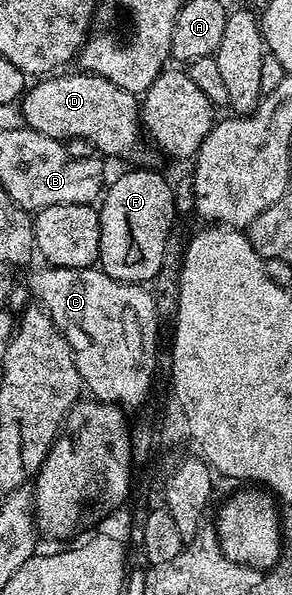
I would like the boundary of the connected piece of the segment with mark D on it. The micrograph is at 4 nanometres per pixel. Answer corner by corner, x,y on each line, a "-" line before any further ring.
77,74
39,78
35,82
38,84
35,87
33,84
20,100
21,122
36,133
44,133
44,137
88,141
95,152
103,156
111,155
114,159
140,158
146,147
142,144
144,128
139,100
131,91
120,89
120,85
112,85
112,81
104,77

